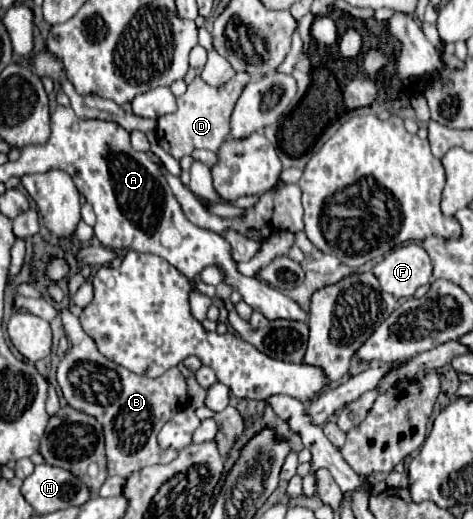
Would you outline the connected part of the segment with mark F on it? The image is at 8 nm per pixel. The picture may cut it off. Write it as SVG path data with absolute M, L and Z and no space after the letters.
M411 242L393 250L379 264L375 264L373 274L385 292L395 298L409 298L419 286L431 282L429 254L421 244Z

